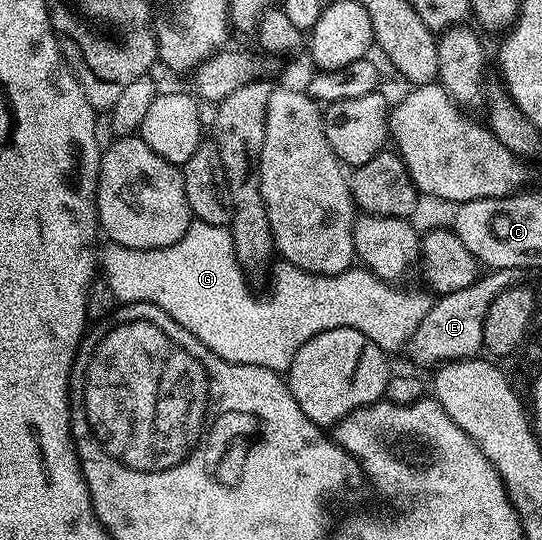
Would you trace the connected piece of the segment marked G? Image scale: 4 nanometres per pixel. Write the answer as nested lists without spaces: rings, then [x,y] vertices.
[[[191,220],[188,231],[176,243],[159,249],[133,249],[123,245],[111,244],[106,254],[101,254],[100,269],[104,272],[104,280],[113,291],[115,298],[122,303],[152,303],[160,307],[180,327],[192,331],[208,351],[220,355],[228,363],[237,365],[255,365],[268,367],[272,372],[282,375],[289,370],[292,359],[296,359],[296,351],[308,343],[320,331],[328,331],[336,327],[352,327],[381,349],[393,351],[409,342],[410,337],[420,327],[422,314],[430,310],[432,297],[426,293],[405,293],[393,284],[381,281],[365,267],[351,267],[335,277],[319,277],[313,273],[305,273],[300,267],[282,261],[274,273],[274,286],[270,289],[270,301],[258,301],[246,282],[247,274],[239,261],[232,235],[225,225],[213,225],[203,221]]]

